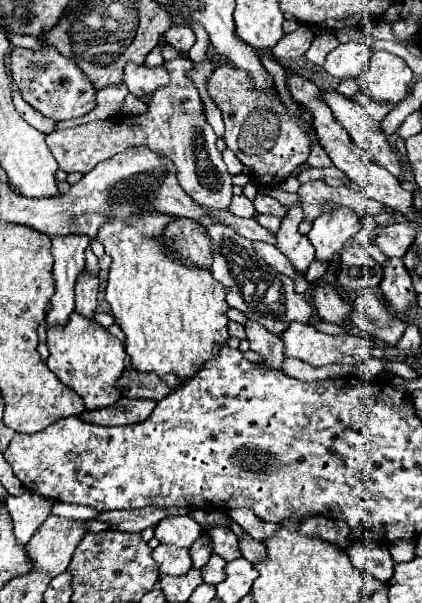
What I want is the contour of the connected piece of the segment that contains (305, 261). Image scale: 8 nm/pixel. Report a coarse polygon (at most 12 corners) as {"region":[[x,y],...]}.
{"region":[[301,207],[289,209],[277,231],[277,249],[297,271],[307,271],[315,249],[297,231]]}

